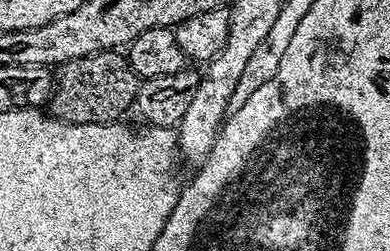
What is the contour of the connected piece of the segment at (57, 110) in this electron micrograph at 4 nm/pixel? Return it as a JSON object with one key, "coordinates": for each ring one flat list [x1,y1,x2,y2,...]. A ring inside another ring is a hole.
{"coordinates":[[106,51,92,53,74,61,68,61,60,66,55,77,55,88,52,97,47,102,47,109,52,116,57,117,67,125,111,125,122,120,128,109,134,108,137,99,139,78,129,65,128,56,121,51]]}

